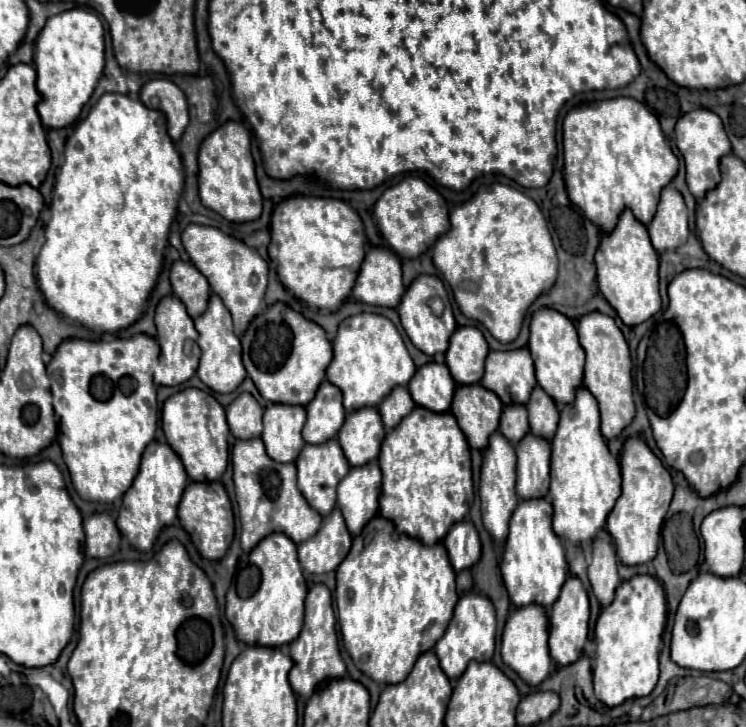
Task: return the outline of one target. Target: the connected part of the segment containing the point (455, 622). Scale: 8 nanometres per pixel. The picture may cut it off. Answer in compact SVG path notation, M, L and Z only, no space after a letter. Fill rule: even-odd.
M476 592L462 594L456 608L454 608L454 616L452 616L452 620L448 624L446 634L434 646L434 652L436 652L438 660L440 660L440 666L446 672L446 676L456 680L456 678L460 678L464 674L466 666L472 660L478 660L478 662L492 660L494 636L496 636L496 616L494 616L492 602L486 596L476 594Z

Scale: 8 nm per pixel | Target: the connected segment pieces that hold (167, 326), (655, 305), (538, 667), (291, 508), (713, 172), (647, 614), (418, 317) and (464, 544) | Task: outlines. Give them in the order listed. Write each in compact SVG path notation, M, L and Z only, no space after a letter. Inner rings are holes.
M164 296L156 306L156 328L158 328L158 344L162 348L160 352L160 364L154 370L154 382L164 386L176 386L186 382L198 368L200 348L198 348L198 332L194 328L192 318L186 312L186 306L176 296Z
M630 208L620 214L616 228L602 236L596 250L598 290L612 304L624 324L636 326L660 310L658 294L658 254L652 248L646 226L636 220Z
M528 604L514 608L506 620L502 632L502 660L528 684L540 684L552 670L552 658L548 654L548 616L540 604Z
M262 438L236 440L232 448L232 468L234 468L234 486L236 500L242 520L242 548L250 552L266 534L284 532L292 542L304 542L310 534L318 532L322 516L306 502L296 484L296 464L276 462L266 454Z
M696 108L686 112L678 122L676 122L676 146L684 156L684 164L686 164L686 182L690 192L702 200L702 194L706 194L706 190L712 190L718 184L720 178L720 170L718 170L718 162L722 158L722 154L728 154L730 148L730 140L726 136L726 130L722 126L722 120L716 112L706 110L706 108Z
M636 574L630 580L624 580L616 588L616 596L612 604L608 604L596 622L596 658L592 662L592 674L594 674L594 692L596 696L610 708L622 704L630 698L648 696L656 682L658 682L658 656L660 656L660 642L662 632L666 624L666 594L662 584L650 576L650 574Z
M420 274L420 276L408 286L406 294L402 296L402 302L400 302L400 306L398 306L398 314L400 314L402 326L404 326L406 334L408 334L408 338L412 340L412 344L414 344L418 350L422 350L424 354L430 354L430 356L434 356L436 352L442 352L442 354L446 352L450 334L456 330L456 320L454 320L454 314L452 314L452 308L450 308L450 302L448 302L448 292L446 292L446 288L444 288L444 284L442 284L442 280L440 280L438 276ZM432 296L438 296L438 298L442 298L442 300L446 302L446 312L444 312L442 320L436 318L436 316L432 316L432 312L430 312L430 308L428 308L428 300L430 300Z
M470 520L456 522L444 538L444 546L450 556L450 564L456 572L470 568L480 558L480 538Z

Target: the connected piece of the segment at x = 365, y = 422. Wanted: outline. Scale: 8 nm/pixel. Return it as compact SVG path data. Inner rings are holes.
M364 406L364 408L358 408L358 410L350 412L346 416L346 422L344 422L342 430L338 432L338 442L344 450L350 466L362 466L362 462L376 460L382 438L384 438L384 424L382 424L382 418L380 418L378 410L372 408L372 406Z

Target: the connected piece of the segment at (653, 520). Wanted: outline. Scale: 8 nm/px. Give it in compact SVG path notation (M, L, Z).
M628 438L620 456L622 470L622 494L608 516L608 532L614 540L618 556L624 564L646 564L656 556L660 542L660 528L668 512L674 484L668 470L662 466L658 456L648 448L642 438Z

